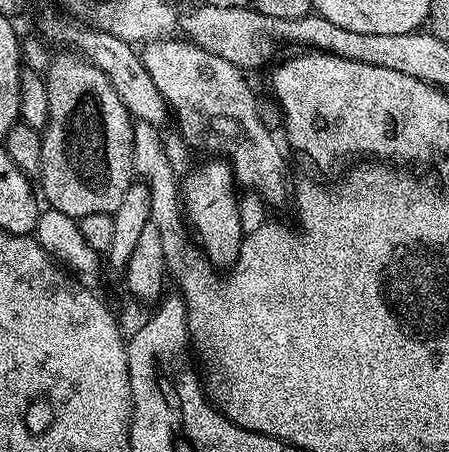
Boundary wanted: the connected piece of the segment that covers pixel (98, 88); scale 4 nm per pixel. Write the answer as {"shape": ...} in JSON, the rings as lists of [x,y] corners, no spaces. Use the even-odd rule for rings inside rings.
{"shape":[[[69,50],[57,55],[61,56],[54,55],[49,71],[44,73],[49,121],[40,133],[39,192],[48,207],[80,222],[87,214],[111,214],[119,210],[123,194],[134,183],[135,121],[103,70]]]}

